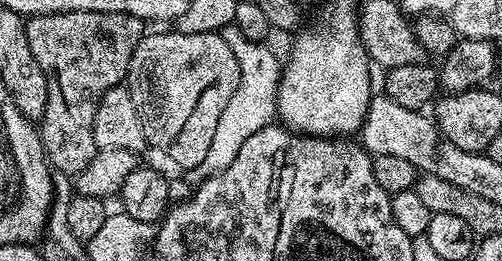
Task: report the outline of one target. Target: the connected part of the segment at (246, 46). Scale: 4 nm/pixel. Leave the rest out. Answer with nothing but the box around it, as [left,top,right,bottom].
[189,23,281,183]

